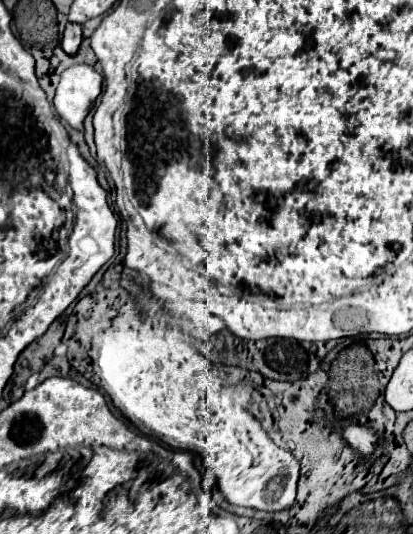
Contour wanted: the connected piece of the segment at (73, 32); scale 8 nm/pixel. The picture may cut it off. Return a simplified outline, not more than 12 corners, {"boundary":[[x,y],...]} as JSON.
{"boundary":[[69,23],[61,47],[75,55],[81,45],[81,25]]}

